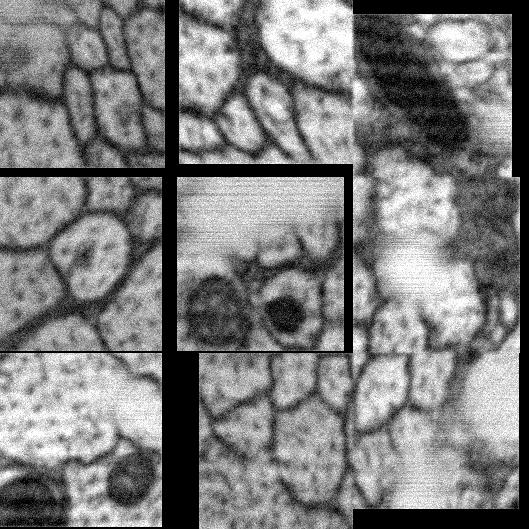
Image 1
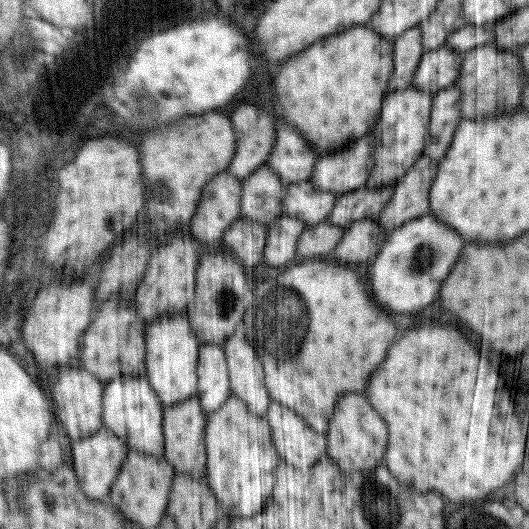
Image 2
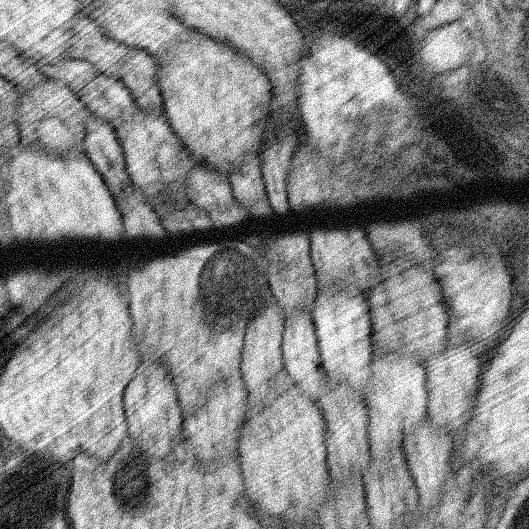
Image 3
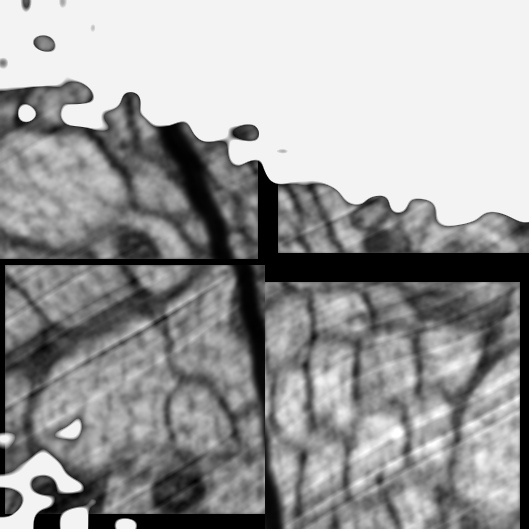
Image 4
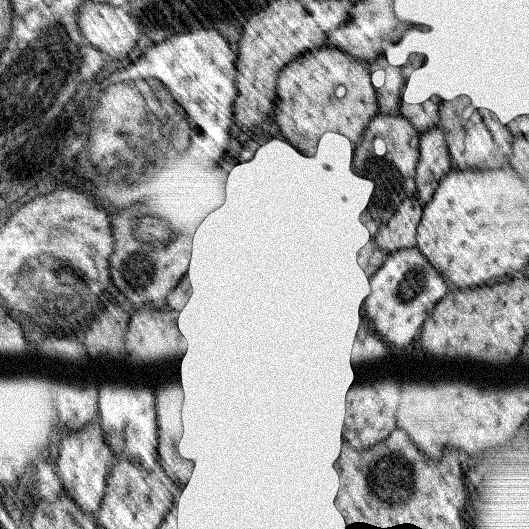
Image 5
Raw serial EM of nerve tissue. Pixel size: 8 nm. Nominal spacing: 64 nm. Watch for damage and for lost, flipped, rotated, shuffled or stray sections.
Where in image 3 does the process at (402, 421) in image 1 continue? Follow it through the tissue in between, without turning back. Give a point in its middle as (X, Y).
(425, 455)

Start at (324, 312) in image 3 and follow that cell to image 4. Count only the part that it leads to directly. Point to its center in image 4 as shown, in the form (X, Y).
(328, 365)

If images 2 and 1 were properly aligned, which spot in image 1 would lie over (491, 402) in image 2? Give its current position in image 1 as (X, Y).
(14, 385)

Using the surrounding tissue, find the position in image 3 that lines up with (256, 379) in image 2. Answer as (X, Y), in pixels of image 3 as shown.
(252, 340)

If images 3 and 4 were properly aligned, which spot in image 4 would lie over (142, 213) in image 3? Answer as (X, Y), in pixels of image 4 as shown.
(151, 169)

